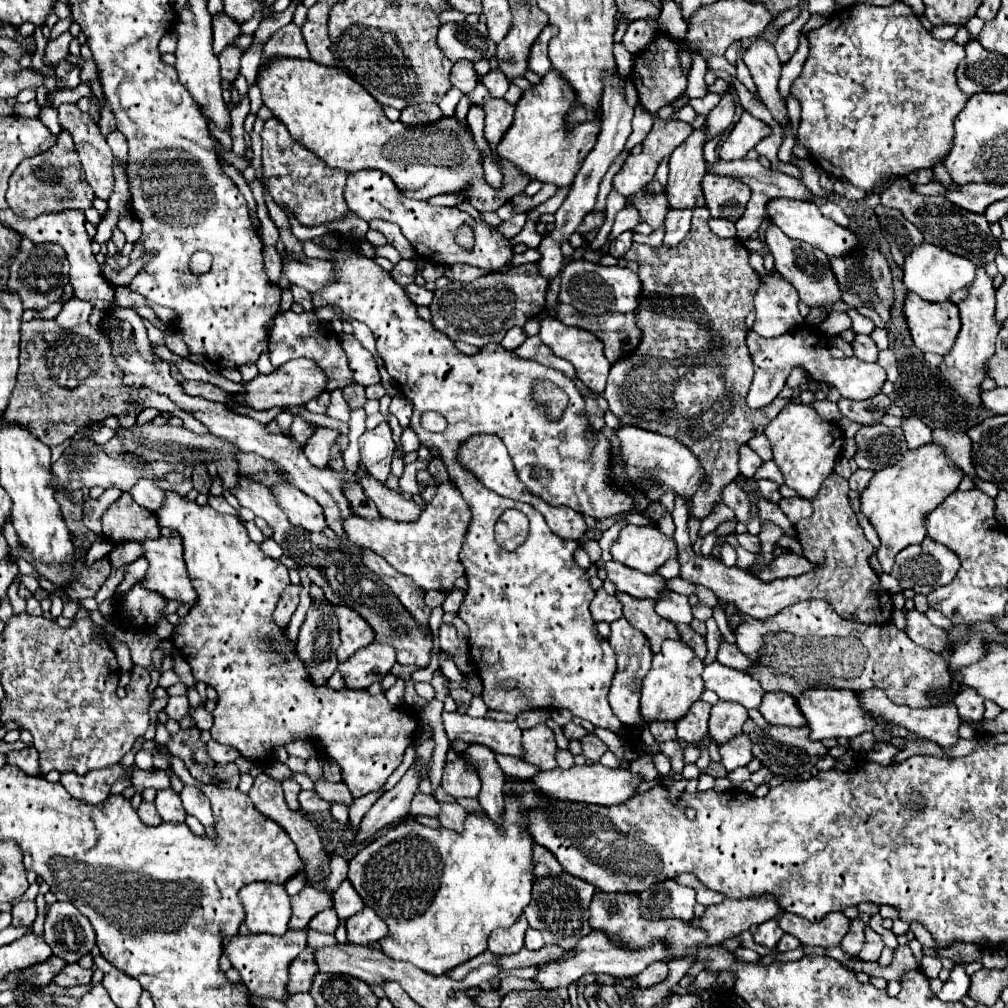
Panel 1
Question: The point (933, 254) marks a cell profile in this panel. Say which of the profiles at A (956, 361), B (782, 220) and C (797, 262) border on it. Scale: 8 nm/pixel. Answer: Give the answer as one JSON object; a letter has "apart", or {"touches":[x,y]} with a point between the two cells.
{"A":{"touches":[974,279]},"B":"apart","C":"apart"}

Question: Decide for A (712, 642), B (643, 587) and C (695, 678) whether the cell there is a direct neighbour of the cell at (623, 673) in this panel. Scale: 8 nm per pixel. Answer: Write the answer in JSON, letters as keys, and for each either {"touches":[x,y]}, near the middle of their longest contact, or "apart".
{"A":"apart","B":"apart","C":{"touches":[641,690]}}

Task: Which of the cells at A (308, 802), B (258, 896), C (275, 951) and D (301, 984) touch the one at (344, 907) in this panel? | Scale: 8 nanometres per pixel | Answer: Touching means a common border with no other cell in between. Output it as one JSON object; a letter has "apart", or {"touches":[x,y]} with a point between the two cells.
{"A":"apart","B":"apart","C":"apart","D":"apart"}

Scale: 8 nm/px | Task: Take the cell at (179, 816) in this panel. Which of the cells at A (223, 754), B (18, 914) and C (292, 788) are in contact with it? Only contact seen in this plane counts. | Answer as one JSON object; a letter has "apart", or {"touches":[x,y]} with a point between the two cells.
{"A":"apart","B":"apart","C":"apart"}

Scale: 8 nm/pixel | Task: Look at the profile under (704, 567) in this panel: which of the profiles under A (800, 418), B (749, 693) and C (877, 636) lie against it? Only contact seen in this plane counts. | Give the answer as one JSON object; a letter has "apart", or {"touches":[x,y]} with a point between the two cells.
{"A":{"touches":[820,486]},"B":"apart","C":{"touches":[814,599]}}

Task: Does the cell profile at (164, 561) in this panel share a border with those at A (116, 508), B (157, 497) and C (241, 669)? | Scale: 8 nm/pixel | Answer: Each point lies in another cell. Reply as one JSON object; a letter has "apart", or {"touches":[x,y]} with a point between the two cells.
{"A":{"touches":[151,538]},"B":"apart","C":{"touches":[187,570]}}

